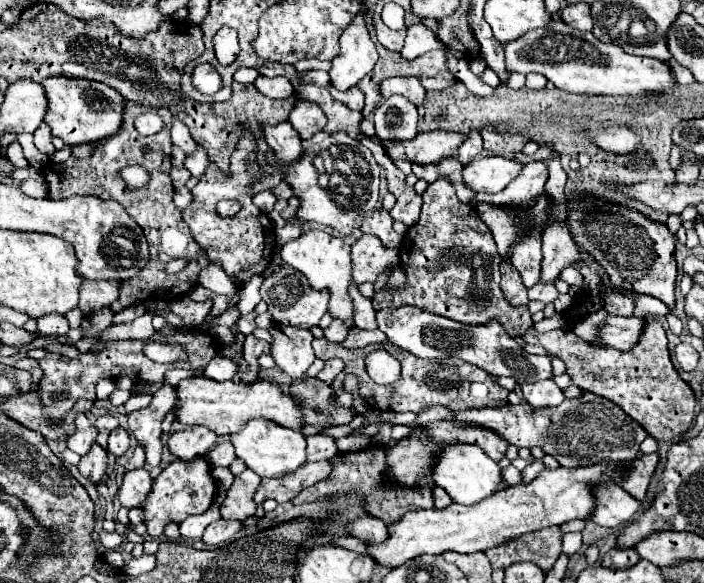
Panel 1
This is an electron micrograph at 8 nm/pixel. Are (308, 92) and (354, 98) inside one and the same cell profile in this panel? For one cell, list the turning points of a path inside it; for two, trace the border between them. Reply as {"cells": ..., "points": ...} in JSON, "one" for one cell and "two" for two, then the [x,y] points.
{"cells":"two","points":[[328,88],[330,90],[330,93],[338,101],[341,101],[344,105],[346,105],[346,107],[361,112]]}

